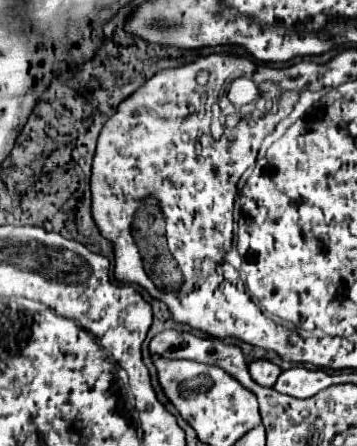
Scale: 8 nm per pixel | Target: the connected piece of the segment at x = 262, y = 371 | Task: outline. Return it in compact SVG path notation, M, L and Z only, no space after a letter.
M254 360L250 362L250 376L254 382L258 382L260 386L274 386L276 378L280 376L280 366L276 366L270 360Z

